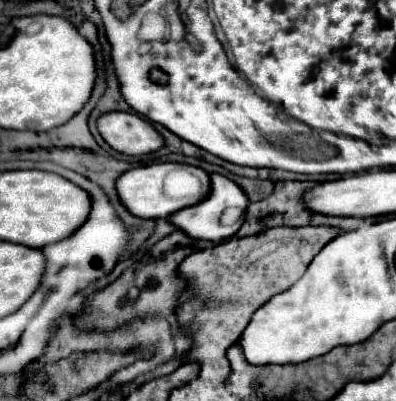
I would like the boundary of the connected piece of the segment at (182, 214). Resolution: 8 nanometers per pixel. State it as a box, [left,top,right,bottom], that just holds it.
[168,174,248,242]

